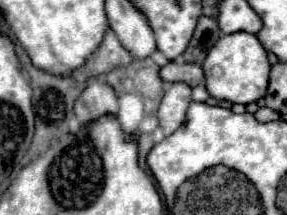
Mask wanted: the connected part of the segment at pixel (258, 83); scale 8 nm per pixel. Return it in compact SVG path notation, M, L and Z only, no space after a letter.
M235 32L229 36L221 36L217 40L215 48L211 48L207 60L203 62L203 70L205 70L205 84L211 96L219 100L229 100L231 104L249 104L265 96L271 64L267 60L265 48L261 46L255 34Z

